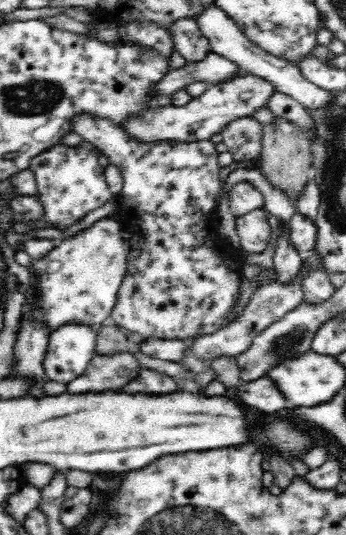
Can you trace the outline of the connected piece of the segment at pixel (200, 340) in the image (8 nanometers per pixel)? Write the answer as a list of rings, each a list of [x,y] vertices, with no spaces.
[[[317,248],[310,250],[307,254],[304,254],[302,264],[298,266],[298,272],[296,272],[296,276],[290,280],[290,282],[278,282],[277,280],[273,283],[268,283],[267,285],[260,286],[258,290],[252,295],[250,302],[246,305],[244,312],[234,321],[231,322],[228,326],[222,327],[218,329],[215,333],[210,333],[207,335],[202,335],[200,337],[196,337],[193,341],[194,346],[189,348],[189,354],[194,354],[197,356],[201,356],[201,358],[218,358],[218,356],[222,355],[232,355],[238,356],[240,354],[246,353],[252,346],[252,341],[256,338],[257,334],[260,334],[262,330],[268,328],[273,322],[280,320],[287,312],[291,310],[297,309],[304,300],[304,293],[302,290],[303,278],[310,272],[312,273],[318,269],[318,271],[326,271],[325,266],[323,265],[323,258],[321,258],[321,254],[317,254]]]

